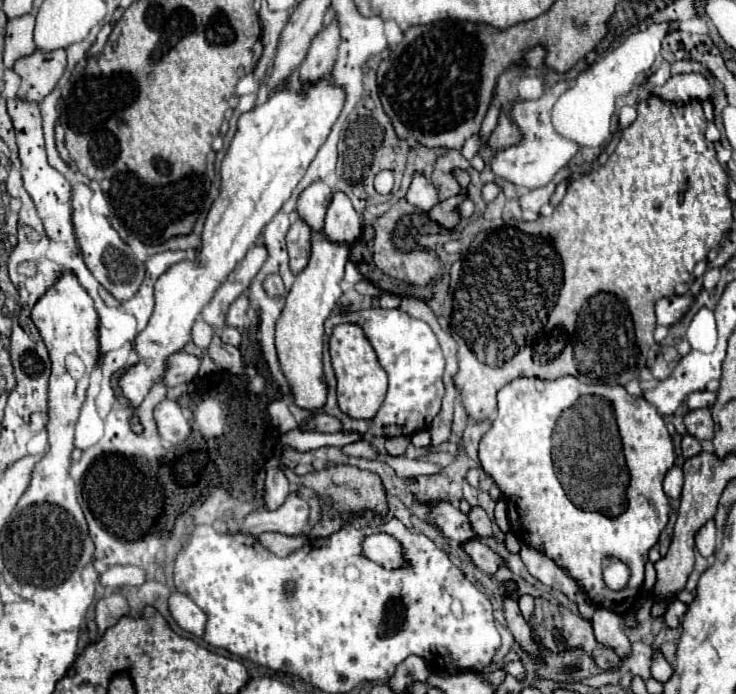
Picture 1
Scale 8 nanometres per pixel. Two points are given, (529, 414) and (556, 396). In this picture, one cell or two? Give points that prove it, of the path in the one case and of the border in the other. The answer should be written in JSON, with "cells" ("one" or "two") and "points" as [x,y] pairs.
{"cells":"one","points":[[532,415]]}

